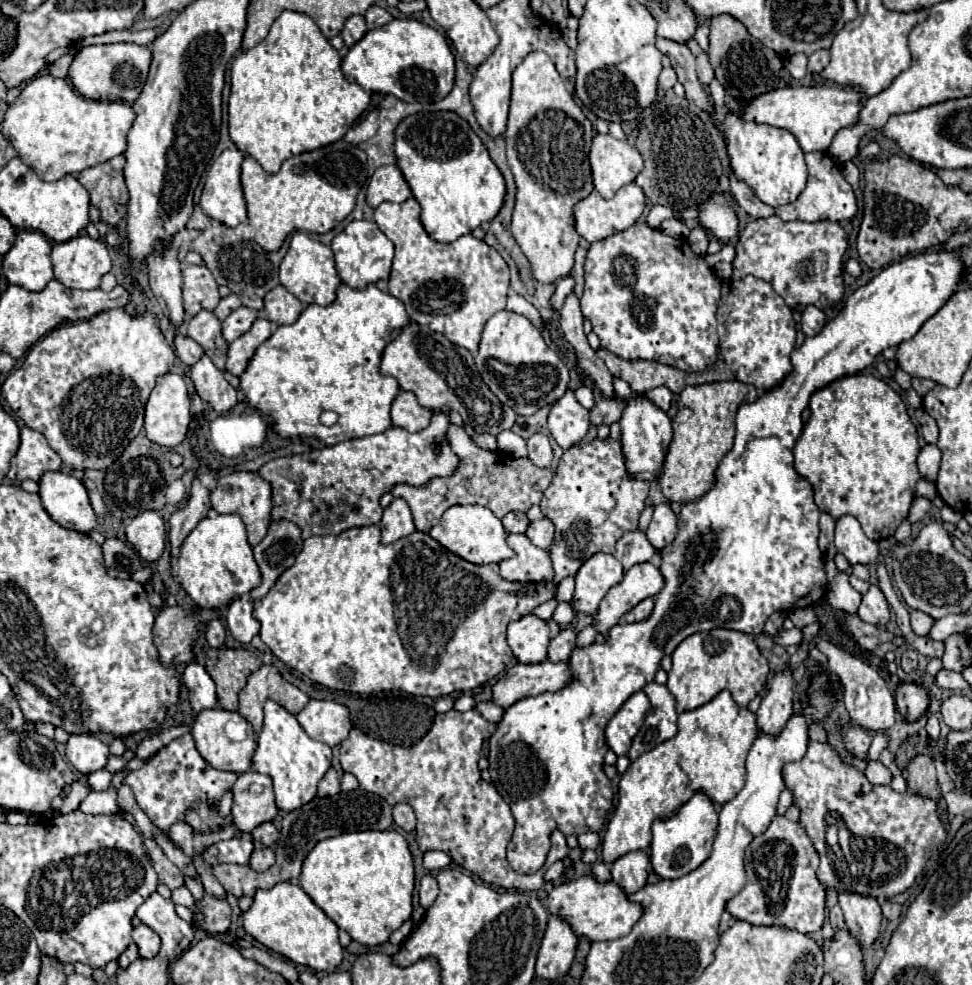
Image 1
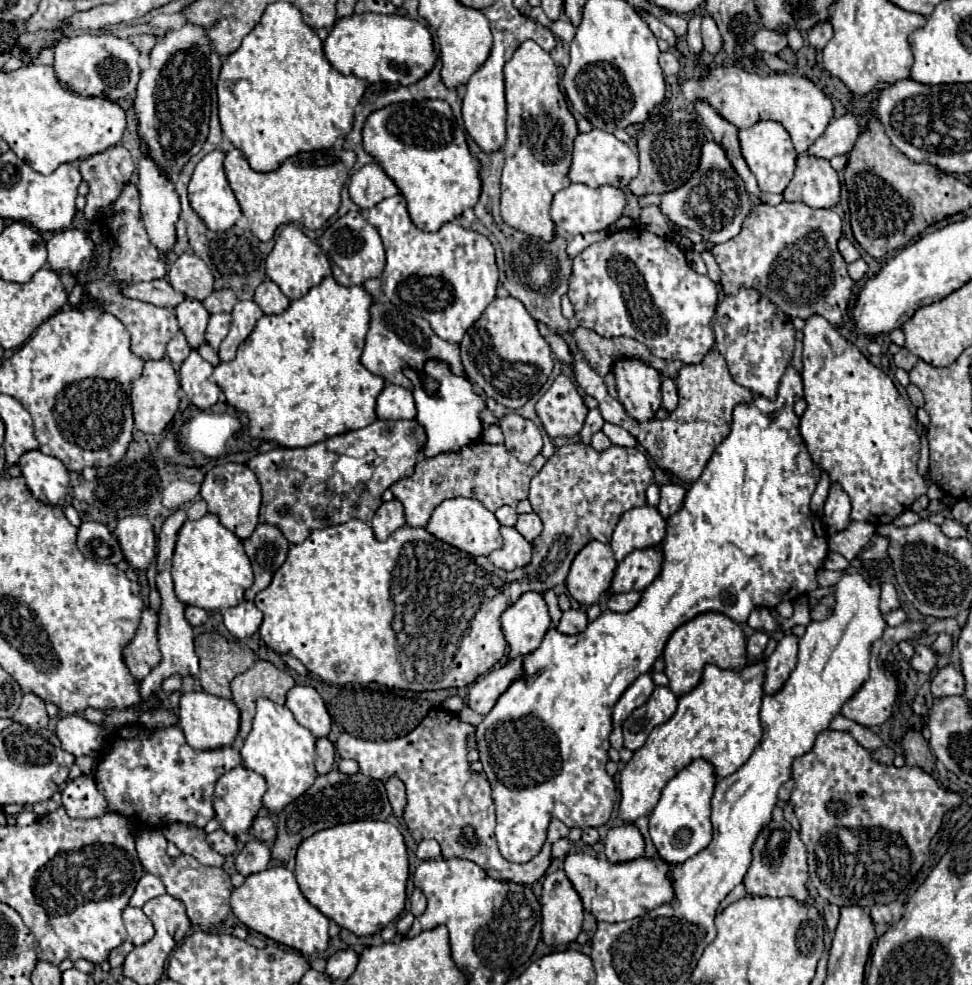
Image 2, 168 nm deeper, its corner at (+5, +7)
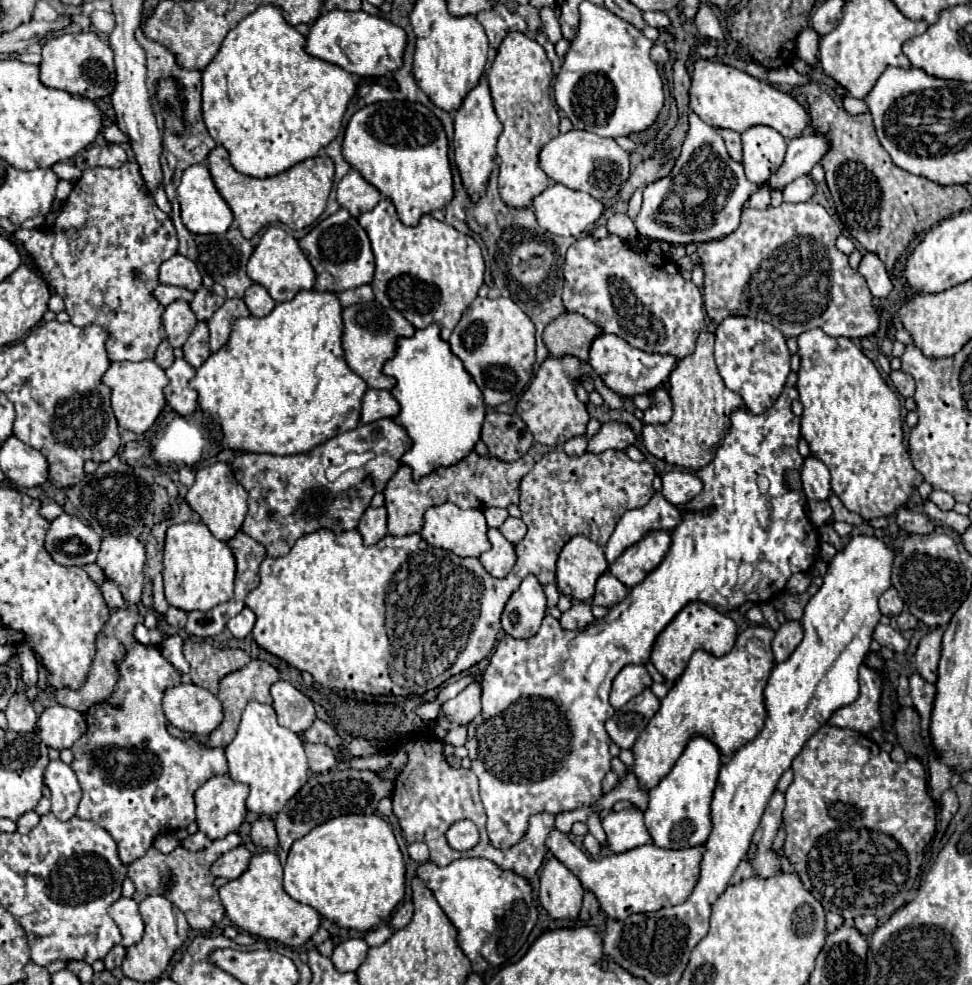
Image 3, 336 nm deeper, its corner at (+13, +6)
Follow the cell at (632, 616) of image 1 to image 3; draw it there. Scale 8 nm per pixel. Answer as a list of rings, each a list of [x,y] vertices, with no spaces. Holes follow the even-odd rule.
[[[604,572],[596,582],[596,592],[594,592],[592,604],[612,608],[618,602],[622,602],[626,598],[626,594],[628,594],[628,588],[622,582],[618,582],[616,578],[612,578],[612,574]]]

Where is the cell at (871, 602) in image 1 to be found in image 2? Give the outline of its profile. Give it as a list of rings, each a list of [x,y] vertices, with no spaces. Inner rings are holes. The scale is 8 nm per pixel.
[[[882,583],[882,597],[880,597],[880,611],[882,615],[894,611],[900,607],[900,601],[898,601],[898,595],[896,595],[896,589],[892,583]]]

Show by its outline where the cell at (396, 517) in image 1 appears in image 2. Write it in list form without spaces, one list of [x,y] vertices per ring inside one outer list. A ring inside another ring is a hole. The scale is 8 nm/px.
[[[392,499],[390,503],[382,503],[372,517],[372,531],[378,541],[386,541],[388,535],[402,525],[406,525],[406,521],[404,521],[402,503],[398,499]]]

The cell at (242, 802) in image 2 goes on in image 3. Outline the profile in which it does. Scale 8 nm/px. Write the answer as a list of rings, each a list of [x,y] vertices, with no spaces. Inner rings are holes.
[[[212,776],[210,780],[206,780],[204,786],[200,786],[194,794],[196,798],[196,816],[198,816],[198,828],[208,834],[208,838],[218,840],[224,838],[232,832],[238,832],[240,824],[246,818],[246,798],[248,798],[250,786],[232,780],[230,776]]]

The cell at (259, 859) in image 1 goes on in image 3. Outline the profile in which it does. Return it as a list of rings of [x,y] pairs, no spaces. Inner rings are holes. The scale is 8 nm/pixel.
[[[238,846],[238,848],[230,850],[228,854],[220,856],[212,864],[212,874],[214,876],[224,876],[228,880],[236,880],[238,876],[242,876],[248,870],[250,860],[252,860],[252,852],[246,846]]]

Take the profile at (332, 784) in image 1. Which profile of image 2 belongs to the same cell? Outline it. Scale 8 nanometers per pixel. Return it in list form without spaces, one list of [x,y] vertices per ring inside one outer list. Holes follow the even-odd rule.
[[[320,737],[316,741],[316,771],[320,775],[332,771],[334,765],[334,745],[330,743],[328,737]]]

